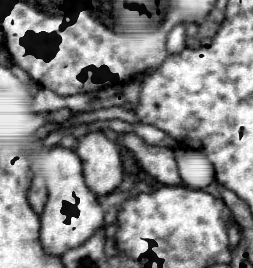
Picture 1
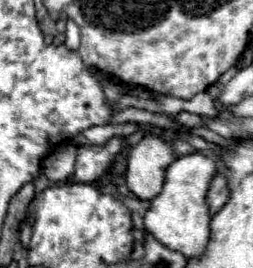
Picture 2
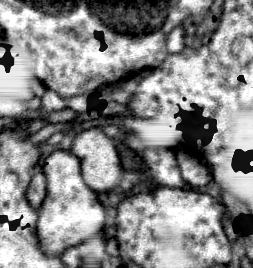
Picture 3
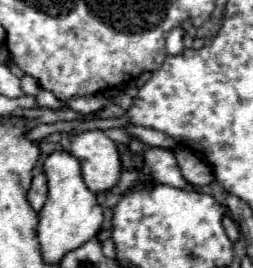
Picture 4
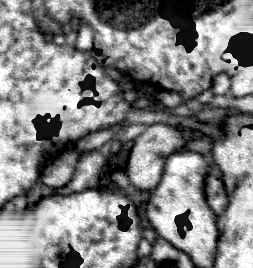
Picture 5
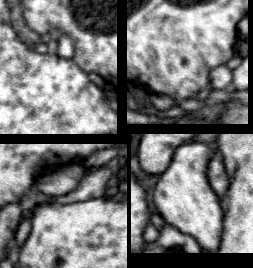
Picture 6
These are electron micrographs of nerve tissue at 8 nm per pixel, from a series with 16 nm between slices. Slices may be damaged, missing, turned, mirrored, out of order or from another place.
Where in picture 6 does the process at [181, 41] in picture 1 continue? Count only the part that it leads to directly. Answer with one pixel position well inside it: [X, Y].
[65, 51]

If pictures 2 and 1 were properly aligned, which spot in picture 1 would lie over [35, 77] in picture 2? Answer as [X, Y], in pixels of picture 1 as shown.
[215, 79]

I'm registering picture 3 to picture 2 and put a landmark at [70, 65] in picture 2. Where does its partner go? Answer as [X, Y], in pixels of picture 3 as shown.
[176, 66]

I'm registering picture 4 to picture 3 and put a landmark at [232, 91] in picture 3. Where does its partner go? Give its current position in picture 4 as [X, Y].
[230, 84]

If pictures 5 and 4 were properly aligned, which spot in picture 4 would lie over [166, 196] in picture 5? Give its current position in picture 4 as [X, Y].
[80, 198]

